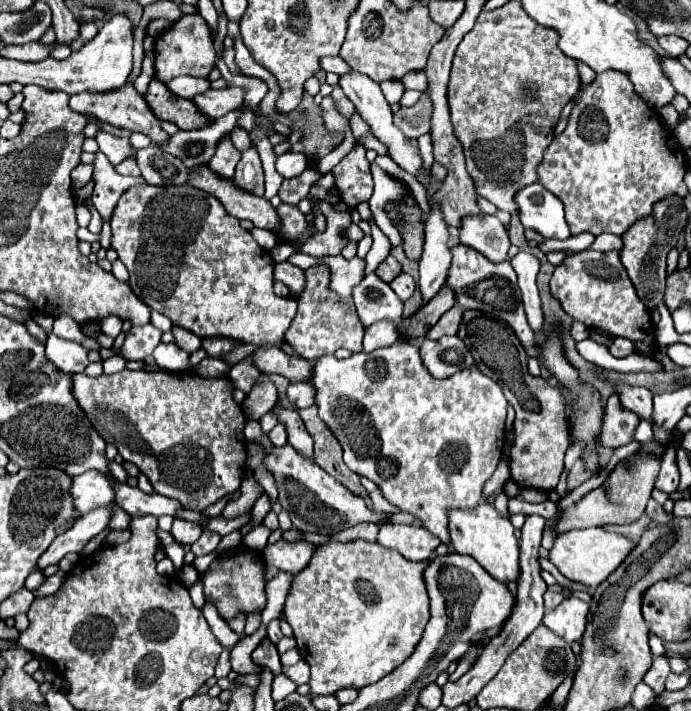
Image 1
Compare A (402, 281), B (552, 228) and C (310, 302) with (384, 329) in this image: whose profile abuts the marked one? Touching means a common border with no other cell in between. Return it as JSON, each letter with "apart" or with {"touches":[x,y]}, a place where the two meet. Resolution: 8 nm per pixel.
{"A":"apart","B":"apart","C":{"touches":[362,339]}}

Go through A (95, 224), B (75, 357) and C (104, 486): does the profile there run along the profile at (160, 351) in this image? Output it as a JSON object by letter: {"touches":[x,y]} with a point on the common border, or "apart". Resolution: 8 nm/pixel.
{"A":"apart","B":"apart","C":"apart"}

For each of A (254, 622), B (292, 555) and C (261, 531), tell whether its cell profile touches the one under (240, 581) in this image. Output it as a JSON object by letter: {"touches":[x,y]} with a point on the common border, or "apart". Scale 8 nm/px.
{"A":{"touches":[254,609]},"B":{"touches":[262,559]},"C":{"touches":[252,548]}}

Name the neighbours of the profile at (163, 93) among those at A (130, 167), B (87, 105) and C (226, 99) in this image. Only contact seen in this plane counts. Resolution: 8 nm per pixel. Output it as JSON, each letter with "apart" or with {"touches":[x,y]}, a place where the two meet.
{"A":"apart","B":{"touches":[152,110]},"C":{"touches":[201,110]}}

